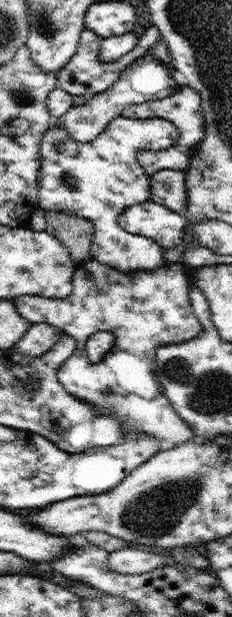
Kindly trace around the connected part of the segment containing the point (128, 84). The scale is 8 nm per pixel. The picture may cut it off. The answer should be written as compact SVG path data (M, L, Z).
M151 52L135 59L123 73L120 79L106 91L88 98L82 105L72 106L62 117L55 120L65 127L68 136L76 141L92 141L96 139L109 123L118 116L122 116L122 110L130 104L144 103L145 101L159 100L168 97L179 86L172 76L174 68L164 65Z

